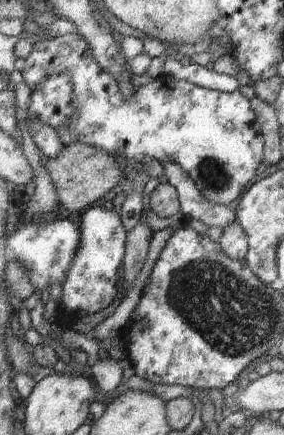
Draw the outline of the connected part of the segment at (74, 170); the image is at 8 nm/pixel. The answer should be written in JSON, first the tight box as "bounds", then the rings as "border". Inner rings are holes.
{"bounds":[44,143,126,213],"border":[[[82,143],[67,145],[58,153],[58,157],[48,159],[44,167],[50,175],[50,181],[54,183],[54,189],[58,195],[58,205],[68,209],[71,213],[78,213],[82,209],[90,208],[90,205],[94,205],[110,190],[126,184],[124,162],[110,157],[102,149],[94,149],[92,145],[82,145]]]}

